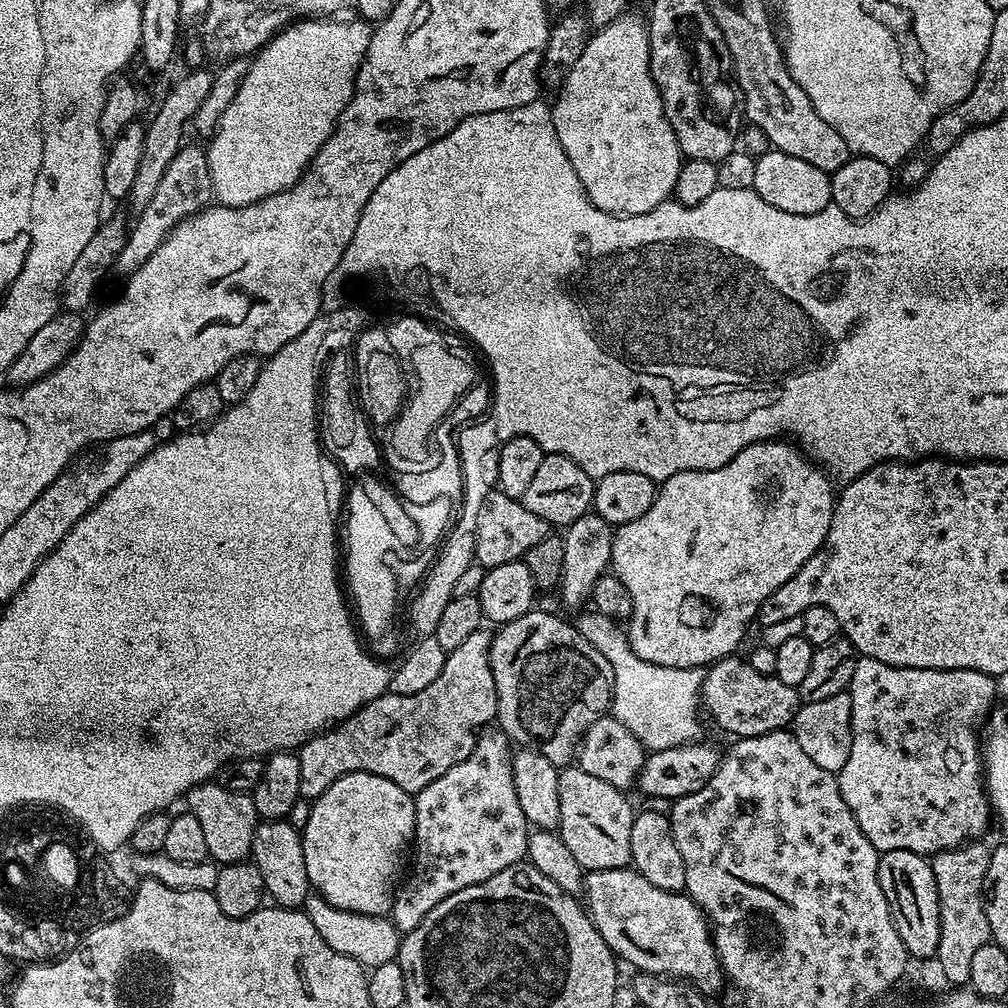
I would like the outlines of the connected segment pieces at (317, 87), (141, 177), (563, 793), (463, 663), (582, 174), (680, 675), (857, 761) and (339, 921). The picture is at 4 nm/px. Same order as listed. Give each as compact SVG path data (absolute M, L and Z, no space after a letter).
M301 18L288 25L279 34L272 37L258 55L251 61L250 75L244 85L234 94L234 102L230 102L230 110L220 120L220 126L211 137L210 159L212 161L212 186L214 196L223 207L241 208L250 206L259 200L265 200L270 194L278 194L300 181L300 176L306 171L308 165L318 154L318 150L330 138L330 134L336 129L336 121L340 119L342 110L350 102L352 91L356 89L356 72L364 61L364 55L368 49L368 43L372 37L372 28L363 19L355 18L347 24L344 18Z
M196 66L185 74L181 80L176 80L168 88L160 109L152 116L152 121L147 121L144 134L144 149L142 150L142 162L138 165L138 175L134 177L134 186L130 186L130 194L126 201L127 207L133 208L133 213L139 214L146 210L150 198L154 198L154 190L158 190L158 182L162 182L162 174L166 174L166 166L170 166L174 154L182 147L185 139L184 127L187 129L190 122L195 119L198 106L210 94L212 85L212 72L204 66Z
M568 766L560 772L558 782L558 806L560 807L560 827L558 829L562 842L570 854L574 854L578 866L584 868L585 873L594 870L618 870L631 865L630 854L630 826L634 815L634 807L627 800L625 793L619 788L610 786L610 782L602 782L602 778L594 778L594 774L586 774L579 766Z
M487 630L470 634L458 650L448 653L442 674L426 690L418 690L418 694L387 691L331 730L300 745L301 797L317 800L338 778L355 772L390 778L394 786L415 794L465 760L474 750L478 733L496 720L496 687L488 653L492 637Z
M631 10L616 16L609 24L597 27L588 37L588 44L582 50L578 62L570 66L564 76L564 82L555 93L556 105L551 105L552 124L556 127L558 142L562 142L562 150L566 150L566 158L570 158L570 166L574 166L574 174L578 174L578 182L588 191L590 202L598 206L598 210L606 210L615 216L637 216L654 210L661 202L669 199L676 191L678 174L682 163L682 153L678 146L678 138L674 138L674 126L666 118L664 103L660 97L660 87L654 82L650 70L650 42L648 41L648 26L643 15L635 16Z
M588 610L574 620L579 630L610 662L614 670L612 687L611 715L616 717L634 738L638 738L645 749L659 750L693 743L700 732L700 720L696 717L696 708L701 707L700 687L704 681L704 672L699 668L675 668L658 666L646 662L634 654L628 642L627 631L615 619L595 610Z
M860 656L850 685L852 745L846 766L838 773L842 798L870 838L876 851L910 850L928 858L937 852L976 842L994 820L986 791L982 744L976 741L976 723L993 711L997 681L965 668L899 668Z
M319 894L309 895L302 909L314 922L314 930L326 938L326 946L338 950L338 954L346 954L346 958L354 958L366 970L382 966L382 962L396 960L400 955L401 933L396 931L388 916L367 916L350 910L338 910L338 906L330 906Z

